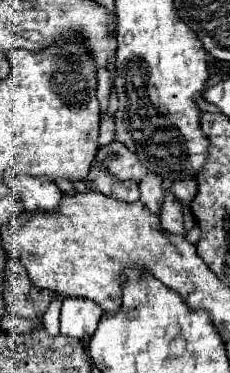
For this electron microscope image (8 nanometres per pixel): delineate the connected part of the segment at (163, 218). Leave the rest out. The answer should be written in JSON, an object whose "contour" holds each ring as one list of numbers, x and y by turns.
{"contour":[[166,189,166,201,160,213,160,223,162,229,172,233,172,235,184,235,186,237,186,229,184,229,184,219,182,219,182,205,174,199,172,191]]}

